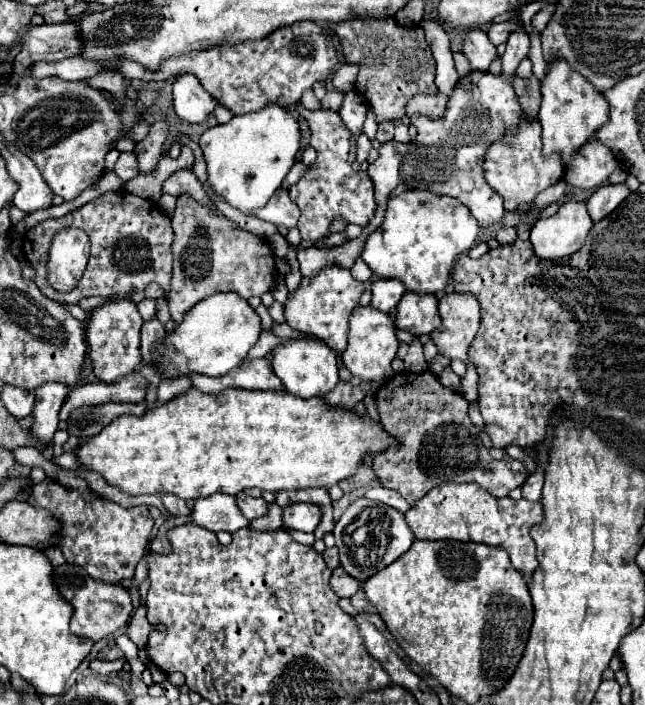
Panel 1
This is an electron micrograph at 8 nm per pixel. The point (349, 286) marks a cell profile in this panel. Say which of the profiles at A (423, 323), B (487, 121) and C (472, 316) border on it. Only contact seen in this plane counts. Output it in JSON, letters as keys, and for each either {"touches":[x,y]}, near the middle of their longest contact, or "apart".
{"A":"apart","B":{"touches":[326,268]},"C":"apart"}

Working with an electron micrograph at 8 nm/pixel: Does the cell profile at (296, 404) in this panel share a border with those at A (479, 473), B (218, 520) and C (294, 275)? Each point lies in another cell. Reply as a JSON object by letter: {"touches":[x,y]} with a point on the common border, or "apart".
{"A":{"touches":[389,435]},"B":{"touches":[217,492]},"C":"apart"}

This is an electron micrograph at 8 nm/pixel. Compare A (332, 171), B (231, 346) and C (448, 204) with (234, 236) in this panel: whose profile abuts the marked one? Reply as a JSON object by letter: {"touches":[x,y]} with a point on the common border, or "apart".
{"A":"apart","B":{"touches":[209,296]},"C":"apart"}

